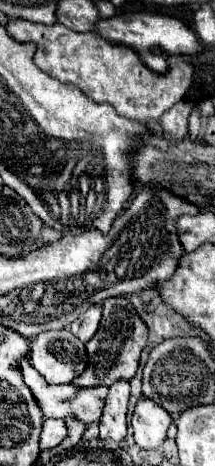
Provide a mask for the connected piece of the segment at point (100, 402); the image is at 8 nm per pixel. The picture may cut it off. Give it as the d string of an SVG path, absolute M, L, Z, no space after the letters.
M27 358L19 360L19 370L45 418L67 418L67 414L73 414L85 424L99 420L107 396L105 386L95 390L75 390L71 384L47 384L45 378L39 376L39 372L27 362Z

